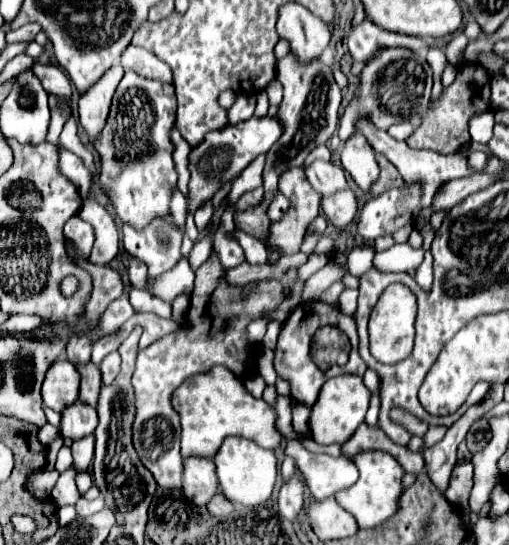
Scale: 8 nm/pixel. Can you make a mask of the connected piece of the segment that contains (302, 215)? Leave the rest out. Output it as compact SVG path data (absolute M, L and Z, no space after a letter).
M302 167L286 169L278 179L278 189L290 201L288 213L272 223L268 247L280 247L286 255L300 251L302 235L318 215L320 209L320 195L312 191Z

